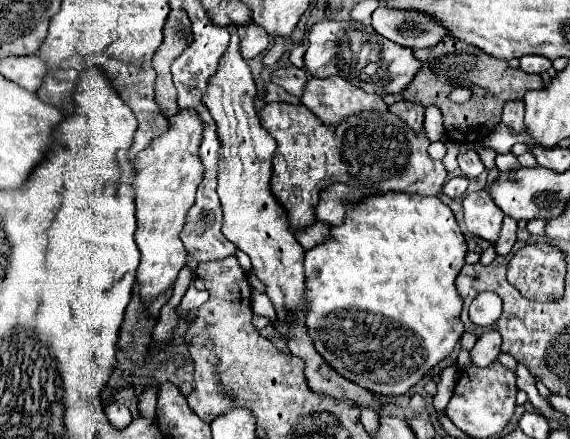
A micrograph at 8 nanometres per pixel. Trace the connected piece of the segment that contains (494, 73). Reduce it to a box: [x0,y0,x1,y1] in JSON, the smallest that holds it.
[402,38,544,144]

